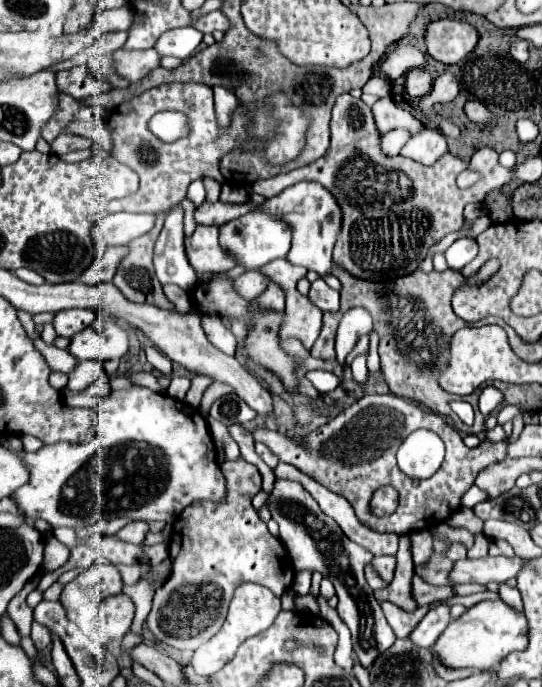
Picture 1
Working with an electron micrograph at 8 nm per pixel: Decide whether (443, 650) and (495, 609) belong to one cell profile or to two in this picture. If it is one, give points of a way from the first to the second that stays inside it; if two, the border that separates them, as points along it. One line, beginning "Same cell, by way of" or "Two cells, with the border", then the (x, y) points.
Same cell, by way of (497, 632)

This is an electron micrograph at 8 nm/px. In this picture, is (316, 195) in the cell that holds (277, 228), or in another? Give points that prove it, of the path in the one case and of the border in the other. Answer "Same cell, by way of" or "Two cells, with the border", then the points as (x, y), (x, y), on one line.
Two cells, with the border (257, 209), (263, 210), (264, 212), (275, 214), (277, 217), (283, 218), (292, 227), (291, 250), (289, 251), (287, 258)

